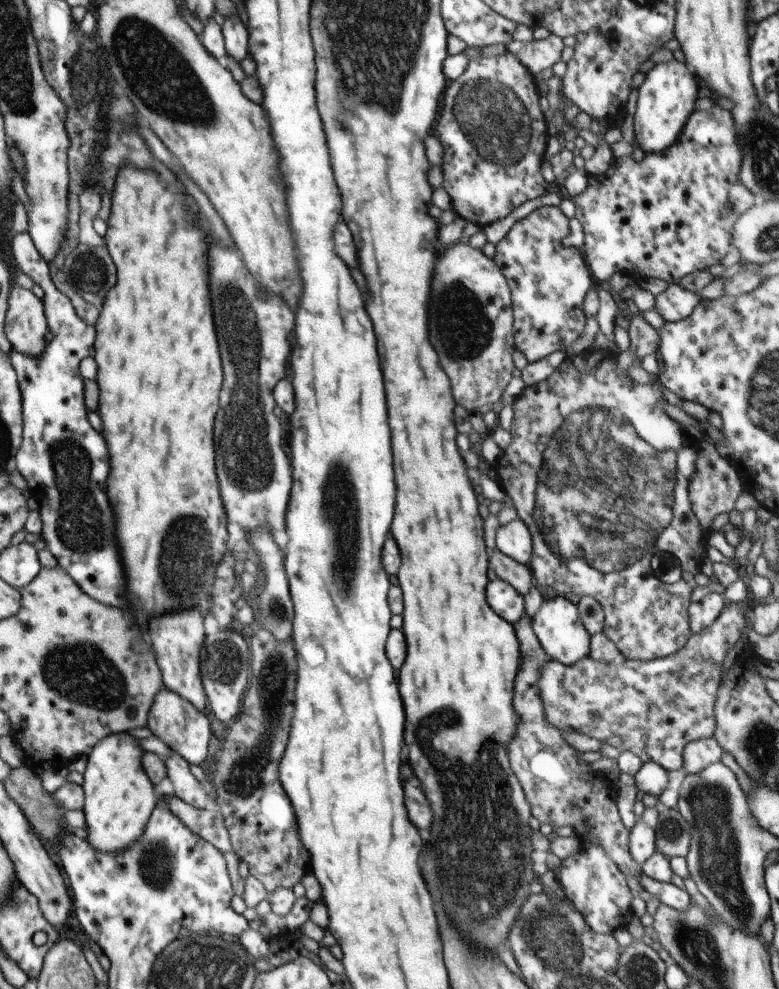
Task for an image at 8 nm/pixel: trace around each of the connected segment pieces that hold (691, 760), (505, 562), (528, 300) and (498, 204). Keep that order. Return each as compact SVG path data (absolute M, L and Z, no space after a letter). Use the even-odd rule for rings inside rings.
M714 737L698 739L684 747L683 767L688 775L695 775L720 761L722 755L723 748Z
M497 548L492 552L490 551L490 556L492 556L490 564L494 566L493 569L498 579L510 584L522 596L530 592L530 588L535 585L535 582L529 567L512 560Z
M540 207L515 222L506 236L495 244L494 260L506 277L513 300L515 348L524 354L528 363L543 359L549 353L566 352L583 332L588 317L583 311L583 302L592 287L593 277L580 250L562 245L562 240L570 236L568 222L568 217L560 207Z
M512 53L488 58L482 55L470 59L465 71L443 92L434 136L442 142L444 158L441 164L444 190L450 195L453 210L458 217L483 228L508 216L514 208L546 194L548 182L541 173L545 158L548 122L541 109L540 90L534 75Z

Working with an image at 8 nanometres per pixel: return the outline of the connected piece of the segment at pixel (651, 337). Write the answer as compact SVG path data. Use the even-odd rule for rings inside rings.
M634 309L634 312L628 330L630 350L635 350L643 359L644 356L658 352L661 338L657 329L646 322L642 312L637 309Z

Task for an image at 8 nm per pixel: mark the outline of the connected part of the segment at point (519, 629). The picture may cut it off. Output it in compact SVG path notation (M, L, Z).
M526 613L521 616L518 623L513 624L518 640L520 641L521 656L524 656L524 666L516 675L514 684L514 710L519 716L517 731L510 741L507 748L509 763L512 772L516 775L520 786L522 786L526 800L530 803L531 814L537 818L541 824L548 822L554 828L558 826L571 826L582 840L592 839L598 841L605 851L616 861L618 868L624 873L629 889L634 897L638 897L640 892L645 890L641 885L641 869L637 862L632 858L629 851L630 829L620 819L619 808L617 807L617 788L610 782L610 778L605 773L595 772L590 764L578 760L577 750L574 750L562 736L561 731L550 725L545 720L543 714L543 703L539 698L539 679L540 667L549 662L550 658L546 654L538 637L532 628L531 618Z

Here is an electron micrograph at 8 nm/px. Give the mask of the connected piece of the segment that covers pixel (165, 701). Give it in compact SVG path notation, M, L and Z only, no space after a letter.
M163 688L155 696L152 705L152 716L148 718L147 727L161 738L171 749L184 757L190 765L200 765L204 762L210 746L210 722L189 700L182 698L172 689Z

